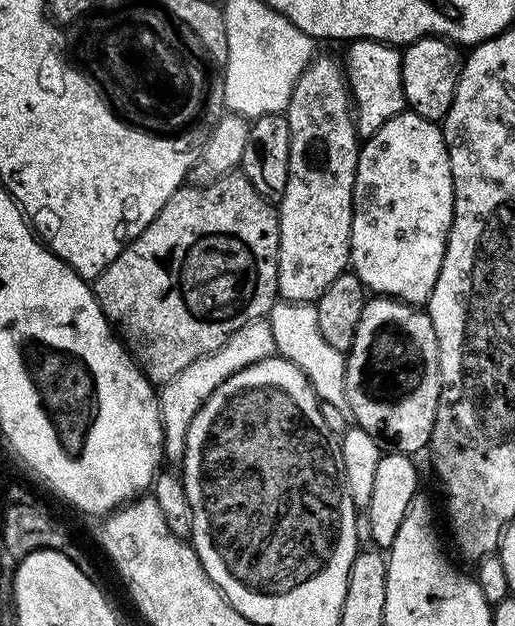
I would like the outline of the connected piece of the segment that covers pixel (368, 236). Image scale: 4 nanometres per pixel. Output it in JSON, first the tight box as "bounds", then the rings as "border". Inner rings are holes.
{"bounds":[351,111,453,305],"border":[[[411,111],[391,118],[374,136],[360,145],[355,170],[353,217],[351,218],[351,271],[370,293],[392,296],[404,304],[428,305],[431,290],[443,266],[443,254],[453,225],[453,179],[440,123]]]}

